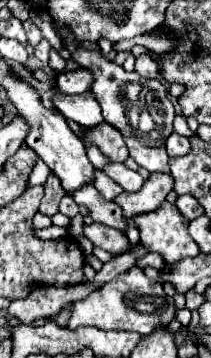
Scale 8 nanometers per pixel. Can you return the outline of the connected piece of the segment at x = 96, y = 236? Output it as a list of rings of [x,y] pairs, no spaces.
[[[88,223],[84,227],[84,235],[96,245],[102,247],[104,251],[112,253],[112,255],[122,255],[132,251],[132,245],[128,241],[128,237],[120,231],[120,229],[112,229],[108,225],[100,225],[100,223]]]

